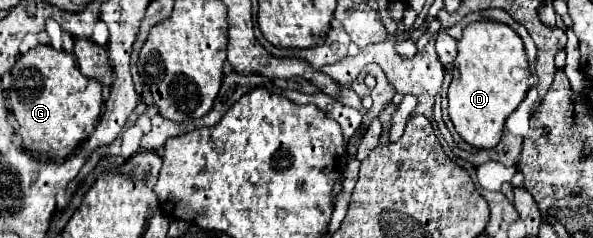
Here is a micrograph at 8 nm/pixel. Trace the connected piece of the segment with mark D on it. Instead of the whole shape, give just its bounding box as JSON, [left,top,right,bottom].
[448,22,530,148]

